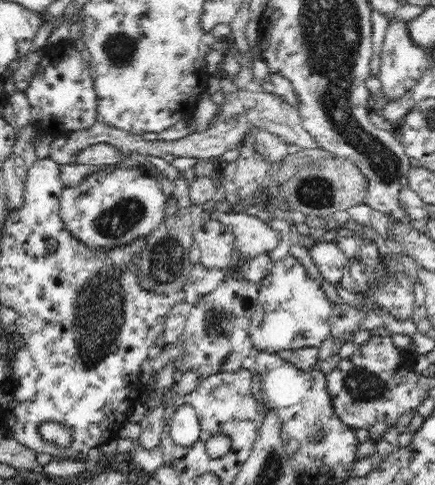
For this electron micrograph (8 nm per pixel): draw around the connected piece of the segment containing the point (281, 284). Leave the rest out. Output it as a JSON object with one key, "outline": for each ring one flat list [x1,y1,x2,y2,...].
{"outline":[[291,255,276,262,262,280,258,303,249,329,254,351,277,354,279,350,317,348,330,335,330,315,334,303,330,302,322,286,308,274,306,268]]}

